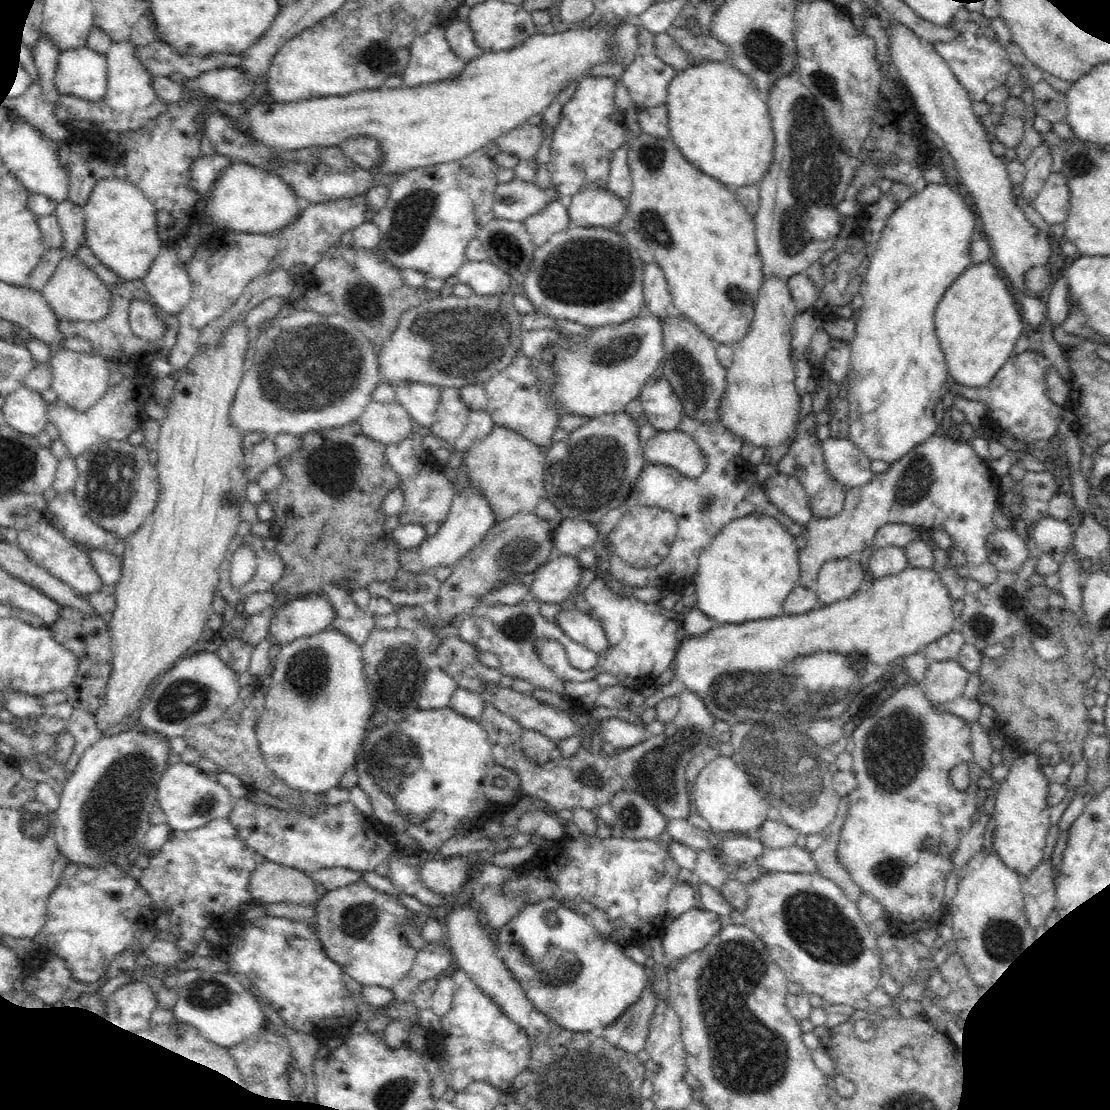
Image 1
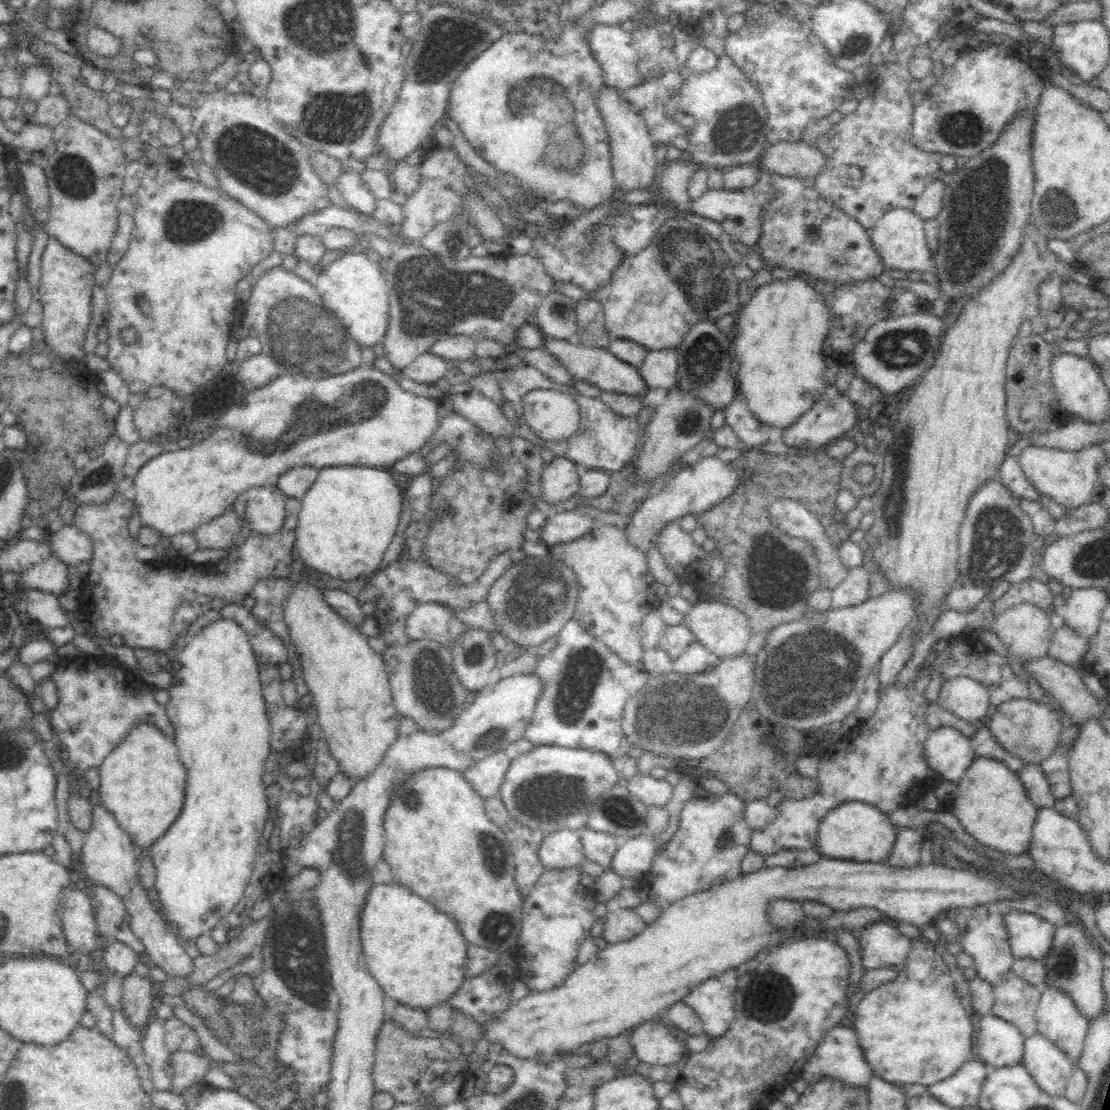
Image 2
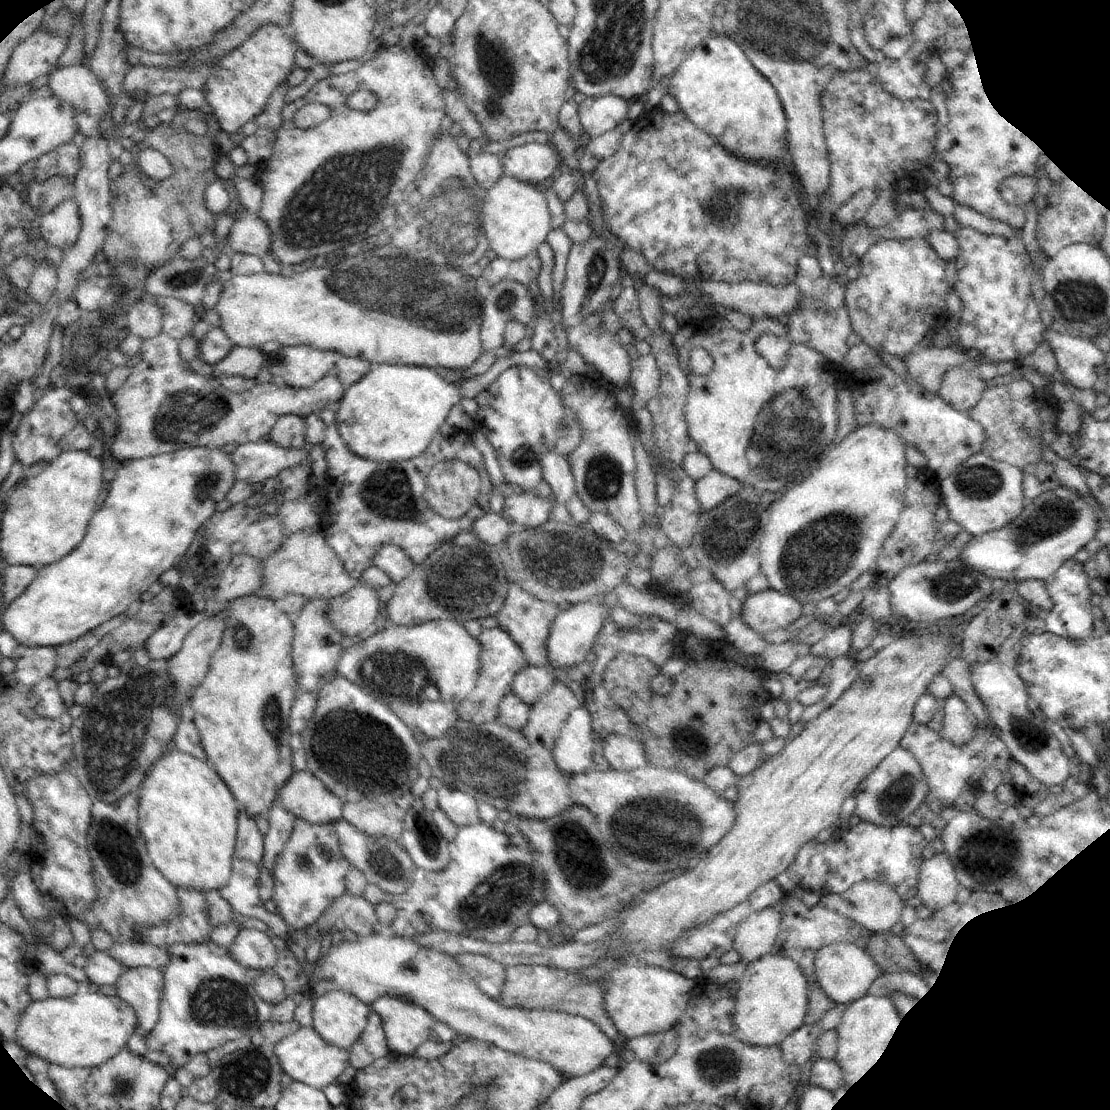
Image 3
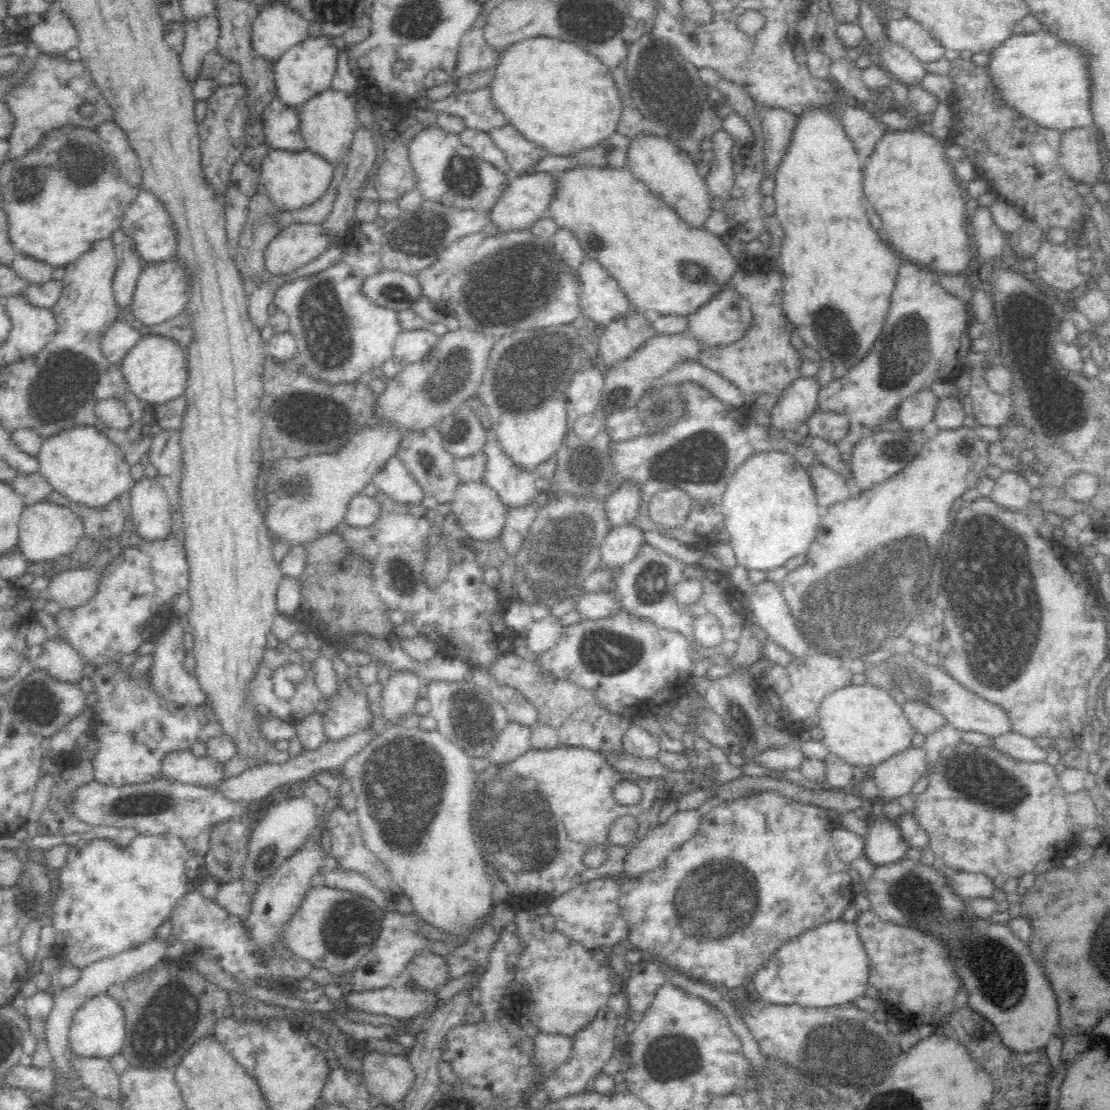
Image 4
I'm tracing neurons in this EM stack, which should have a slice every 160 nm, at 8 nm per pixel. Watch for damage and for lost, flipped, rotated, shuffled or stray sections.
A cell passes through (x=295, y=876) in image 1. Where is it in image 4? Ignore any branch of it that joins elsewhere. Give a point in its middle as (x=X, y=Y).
(x=427, y=970)

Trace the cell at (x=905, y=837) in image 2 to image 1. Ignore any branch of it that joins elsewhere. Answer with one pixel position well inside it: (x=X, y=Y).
(x=205, y=169)

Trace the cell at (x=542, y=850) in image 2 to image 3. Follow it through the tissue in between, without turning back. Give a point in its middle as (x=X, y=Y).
(x=303, y=795)

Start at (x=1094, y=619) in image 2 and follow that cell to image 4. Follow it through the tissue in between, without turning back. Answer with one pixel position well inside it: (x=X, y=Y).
(x=60, y=662)

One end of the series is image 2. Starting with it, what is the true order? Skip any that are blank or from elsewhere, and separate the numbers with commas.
2, 1, 3, 4

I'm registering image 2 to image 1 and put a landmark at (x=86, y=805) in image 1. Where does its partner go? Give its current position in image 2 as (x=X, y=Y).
(x=1002, y=230)

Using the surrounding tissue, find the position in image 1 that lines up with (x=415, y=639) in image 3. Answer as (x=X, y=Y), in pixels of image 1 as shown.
(x=604, y=394)

